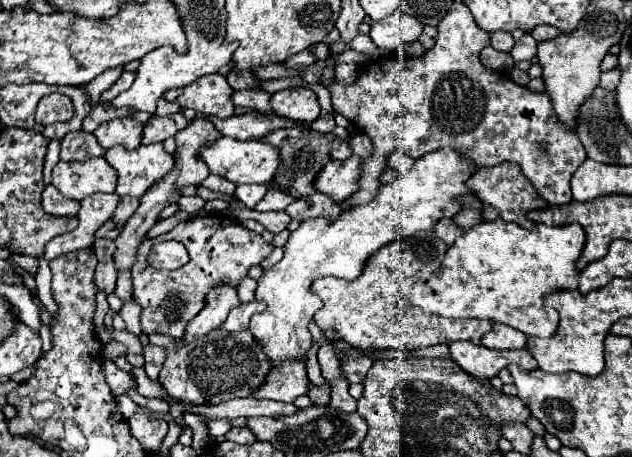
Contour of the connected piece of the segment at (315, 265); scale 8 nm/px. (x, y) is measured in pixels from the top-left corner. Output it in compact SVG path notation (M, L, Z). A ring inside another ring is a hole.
M441 148L415 160L413 168L401 172L391 184L383 184L373 202L343 212L335 222L327 218L309 218L301 222L283 246L283 260L265 270L257 280L255 298L265 302L267 308L261 314L253 314L249 332L261 344L273 368L285 360L307 362L307 352L313 346L307 326L319 310L317 296L309 292L313 280L323 276L353 280L361 274L367 258L381 246L397 238L409 238L417 230L433 230L435 222L441 218L453 218L459 212L459 202L455 198L469 192L465 182L473 172L475 168L455 150Z

